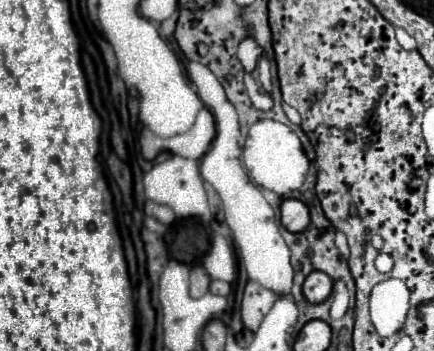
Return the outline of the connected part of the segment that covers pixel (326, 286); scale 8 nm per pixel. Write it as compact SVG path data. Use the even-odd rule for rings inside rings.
M312 271L304 281L304 297L310 303L322 303L332 293L332 279L322 271Z

